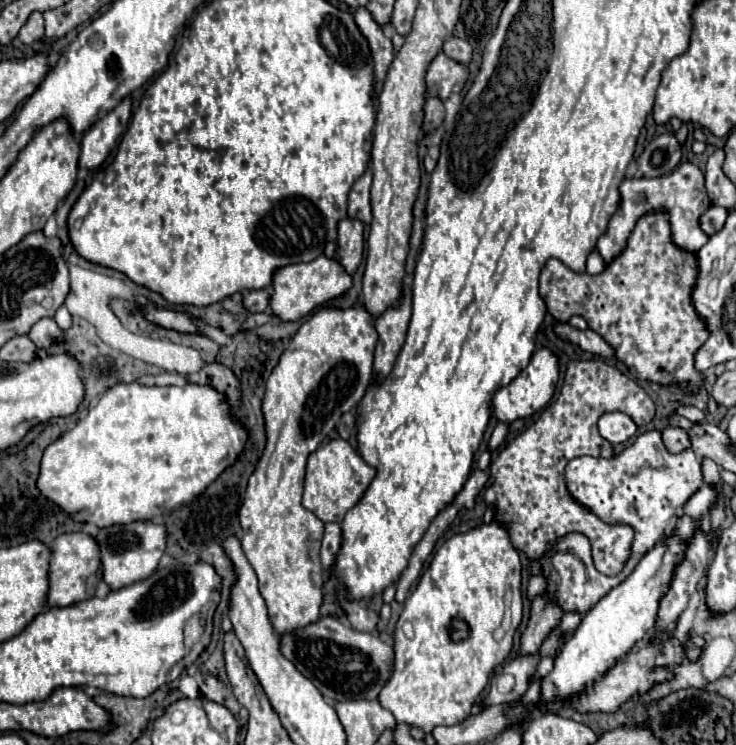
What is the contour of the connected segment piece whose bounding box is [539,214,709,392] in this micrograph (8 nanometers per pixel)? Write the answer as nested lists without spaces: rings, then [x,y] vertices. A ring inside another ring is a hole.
[[[647,214],[643,216],[627,240],[627,248],[597,276],[577,274],[569,270],[563,262],[551,258],[541,270],[539,292],[547,304],[547,310],[555,320],[565,322],[571,316],[579,314],[587,320],[589,328],[603,336],[607,344],[615,348],[617,358],[629,366],[629,372],[635,372],[639,380],[651,380],[659,384],[685,384],[689,392],[701,388],[703,376],[693,368],[695,350],[709,338],[705,322],[697,316],[691,304],[691,288],[697,278],[697,260],[695,254],[681,250],[671,240],[669,220],[665,214]]]

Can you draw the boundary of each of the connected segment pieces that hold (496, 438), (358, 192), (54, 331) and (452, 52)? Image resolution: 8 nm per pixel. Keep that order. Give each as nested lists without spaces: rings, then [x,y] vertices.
[[[499,422],[497,426],[495,426],[495,430],[493,430],[493,434],[491,434],[491,440],[489,440],[489,448],[491,450],[497,450],[499,448],[499,444],[505,440],[505,436],[507,436],[507,430],[509,430],[509,424],[505,424],[505,422]]]
[[[371,170],[353,184],[349,192],[349,214],[347,218],[357,218],[363,224],[371,222],[371,202],[369,202],[369,190],[371,190]]]
[[[41,318],[29,332],[29,338],[37,348],[49,348],[61,336],[61,328],[53,318]]]
[[[449,38],[449,40],[445,40],[443,52],[451,60],[455,60],[459,64],[469,64],[469,60],[471,60],[471,46],[465,40],[461,40],[461,38]]]

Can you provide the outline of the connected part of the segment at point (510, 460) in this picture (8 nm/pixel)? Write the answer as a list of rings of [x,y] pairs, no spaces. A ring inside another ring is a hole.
[[[573,360],[565,372],[559,398],[543,410],[539,420],[525,432],[515,436],[491,462],[491,484],[483,494],[489,508],[495,510],[495,520],[509,530],[513,546],[537,560],[553,542],[569,532],[581,532],[593,546],[593,560],[601,574],[615,576],[623,570],[631,554],[633,532],[627,526],[607,526],[593,512],[577,504],[565,486],[563,472],[569,460],[579,456],[613,456],[613,446],[601,438],[597,420],[605,412],[623,412],[633,418],[637,426],[653,420],[655,404],[645,390],[611,364],[593,360]]]

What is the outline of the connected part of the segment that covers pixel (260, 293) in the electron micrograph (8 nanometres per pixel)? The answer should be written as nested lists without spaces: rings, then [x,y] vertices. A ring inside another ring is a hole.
[[[253,290],[247,296],[243,294],[243,306],[249,312],[263,312],[269,306],[269,292],[267,290]]]

